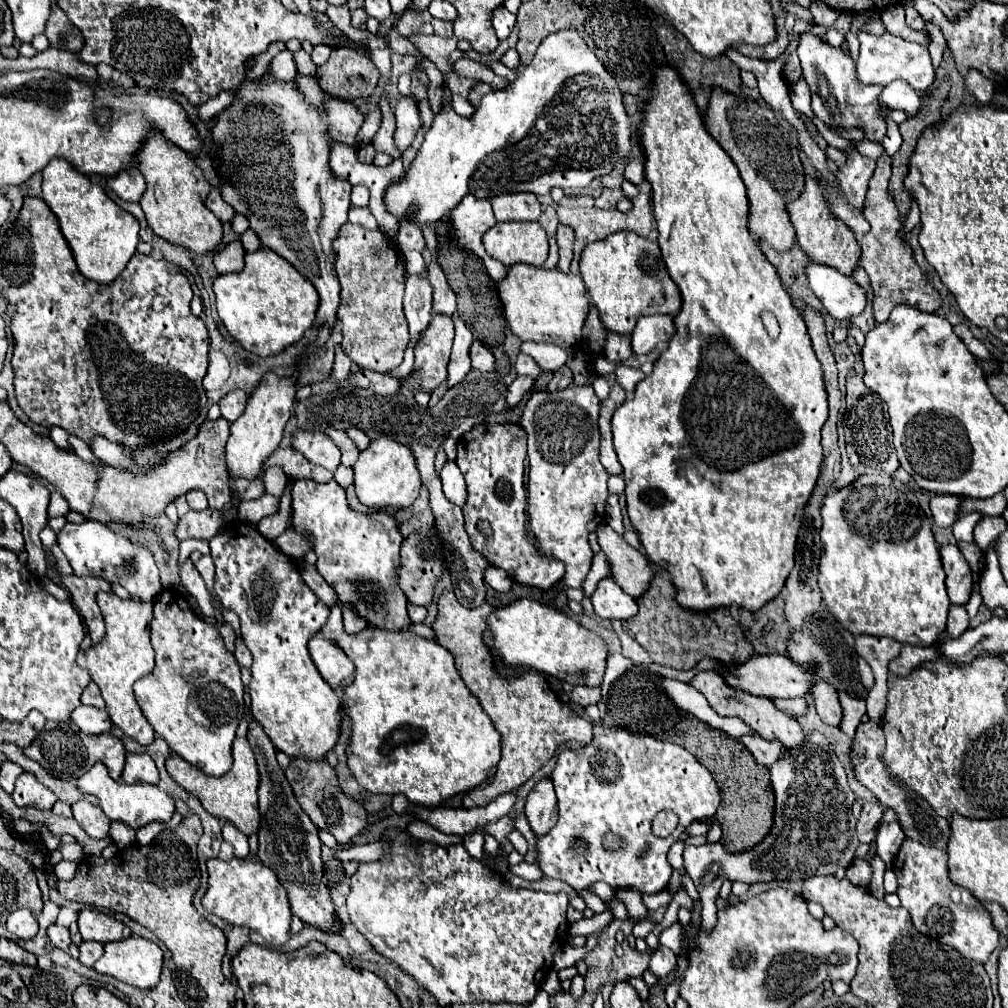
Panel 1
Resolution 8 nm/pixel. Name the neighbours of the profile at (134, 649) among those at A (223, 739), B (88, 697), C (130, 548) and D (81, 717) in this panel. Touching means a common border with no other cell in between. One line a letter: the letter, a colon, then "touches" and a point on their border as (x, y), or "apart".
A: touches (146, 674)
B: touches (100, 692)
C: touches (142, 600)
D: touches (109, 717)

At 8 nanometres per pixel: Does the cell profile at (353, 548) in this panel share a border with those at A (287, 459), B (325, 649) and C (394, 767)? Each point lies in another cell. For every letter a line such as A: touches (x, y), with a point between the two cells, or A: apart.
A: touches (312, 479)
B: apart
C: touches (385, 628)

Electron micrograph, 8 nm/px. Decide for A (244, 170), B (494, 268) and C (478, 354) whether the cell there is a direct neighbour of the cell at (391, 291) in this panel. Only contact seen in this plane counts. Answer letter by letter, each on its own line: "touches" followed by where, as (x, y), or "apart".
A: touches (335, 268)
B: apart
C: apart

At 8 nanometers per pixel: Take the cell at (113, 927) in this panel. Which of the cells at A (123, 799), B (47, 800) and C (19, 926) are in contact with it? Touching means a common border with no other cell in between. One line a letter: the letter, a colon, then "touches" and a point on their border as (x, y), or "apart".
A: apart
B: apart
C: apart

